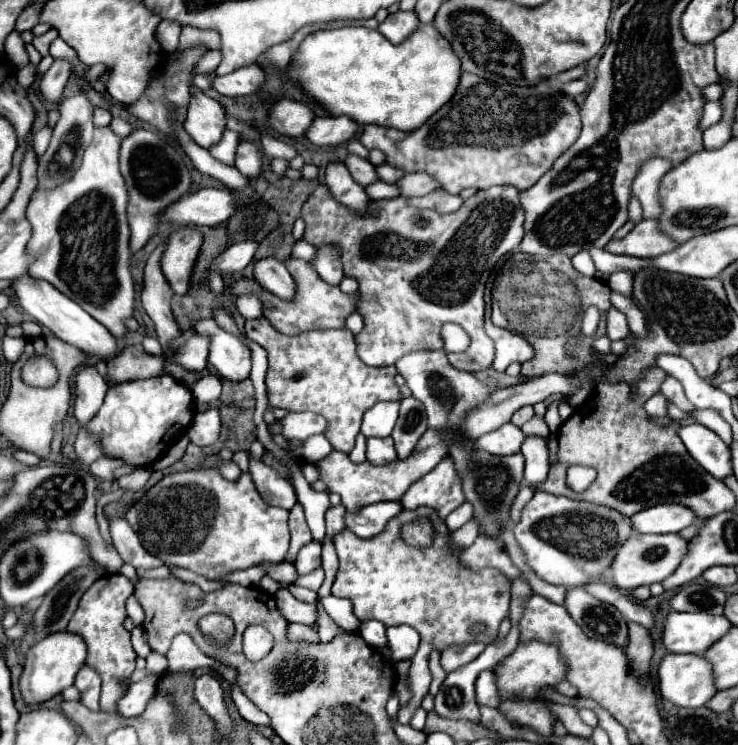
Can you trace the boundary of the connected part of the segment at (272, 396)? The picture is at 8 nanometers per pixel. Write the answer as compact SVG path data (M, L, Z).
M248 320L244 334L268 352L268 404L272 408L284 408L288 412L310 410L314 414L322 414L330 430L326 432L326 438L334 450L350 452L354 448L362 416L376 402L402 400L398 386L394 384L396 368L366 366L356 354L354 334L350 334L346 328L312 330L298 336L284 336L276 332L266 320Z

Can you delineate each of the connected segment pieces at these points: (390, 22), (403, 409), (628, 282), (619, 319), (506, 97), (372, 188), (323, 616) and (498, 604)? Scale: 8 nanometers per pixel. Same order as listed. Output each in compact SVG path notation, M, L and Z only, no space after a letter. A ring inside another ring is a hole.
M394 12L390 14L380 26L378 30L392 42L392 44L400 44L404 42L404 38L408 38L416 28L420 26L420 20L416 16L416 12Z
M404 398L400 406L400 416L398 422L392 430L392 440L398 458L408 458L410 452L414 450L414 444L418 438L428 430L426 424L426 410L422 402L414 398Z
M618 272L618 274L612 274L610 280L608 280L608 286L612 290L618 290L626 296L632 296L632 274L630 272Z
M610 308L608 312L608 318L606 318L606 336L610 340L622 340L630 334L630 328L628 328L628 322L626 322L626 316L616 310L616 308Z
M462 72L454 98L430 116L426 124L412 132L364 126L360 142L368 150L382 150L390 166L398 166L404 172L430 174L450 194L460 194L470 186L486 190L496 184L528 190L576 142L580 128L580 108L548 80L518 88Z
M382 180L370 184L365 191L372 200L390 199L400 196L398 186L394 186L394 184L386 184L386 182L382 182Z
M316 600L316 606L318 606L318 634L320 634L320 642L330 642L334 636L338 634L348 634L344 628L340 628L328 614L326 610L322 608L320 600Z
M422 506L418 510L404 510L376 538L362 540L350 530L344 530L334 538L340 556L340 570L332 584L332 594L352 600L354 614L362 622L380 620L384 626L408 624L422 636L420 658L414 658L410 666L412 700L398 712L402 724L410 722L414 710L430 688L432 676L428 672L428 656L432 648L444 650L452 644L470 642L490 644L510 610L510 580L496 568L480 572L462 568L458 564L458 552L450 552L446 544L448 534L446 524L436 516L436 512ZM418 520L430 520L434 526L434 540L428 548L414 548L402 540L402 526ZM476 624L484 626L480 634L472 634L472 626Z

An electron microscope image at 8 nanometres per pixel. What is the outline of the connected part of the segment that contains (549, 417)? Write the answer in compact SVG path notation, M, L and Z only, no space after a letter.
M562 398L562 400L552 402L552 404L546 408L546 414L544 414L544 420L546 420L546 424L548 424L548 428L550 428L552 434L554 434L554 432L558 430L558 426L562 424L562 418L558 416L558 404L560 404L560 402L566 402L566 400Z

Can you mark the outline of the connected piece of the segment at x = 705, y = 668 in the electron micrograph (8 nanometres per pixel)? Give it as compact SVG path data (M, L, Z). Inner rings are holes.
M666 654L658 678L662 698L682 708L700 708L718 692L710 662L696 654Z

